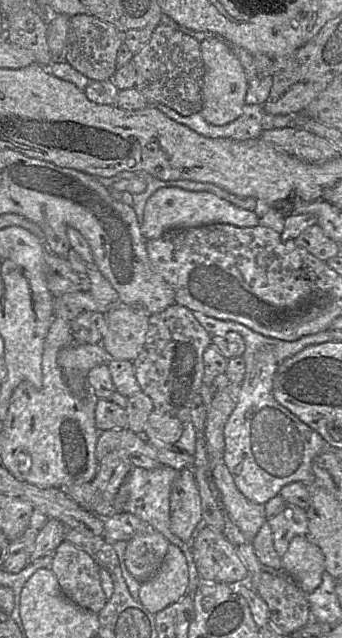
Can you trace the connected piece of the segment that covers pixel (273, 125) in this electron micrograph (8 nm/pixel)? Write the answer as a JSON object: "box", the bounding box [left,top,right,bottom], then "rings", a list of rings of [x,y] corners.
{"box":[149,104,294,141],"rings":[[[149,104],[156,107],[170,119],[185,125],[196,133],[208,138],[226,138],[237,141],[259,138],[262,132],[292,126],[294,116],[272,115],[262,105],[245,104],[240,117],[223,126],[216,126],[205,121],[198,112],[183,116],[175,110],[160,104]]]}

